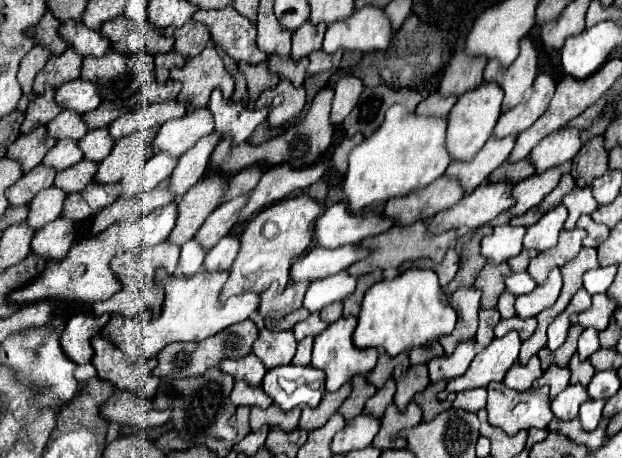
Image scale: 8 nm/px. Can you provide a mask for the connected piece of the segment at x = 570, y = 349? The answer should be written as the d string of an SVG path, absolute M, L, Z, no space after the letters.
M570 332L568 342L564 344L564 348L558 348L558 350L554 350L554 352L548 352L548 356L550 356L550 364L568 366L568 360L570 360L570 358L572 358L572 354L574 354L576 338L578 338L578 332Z

